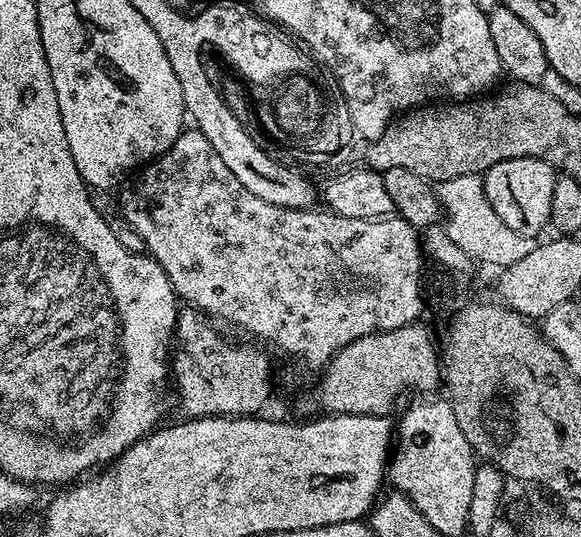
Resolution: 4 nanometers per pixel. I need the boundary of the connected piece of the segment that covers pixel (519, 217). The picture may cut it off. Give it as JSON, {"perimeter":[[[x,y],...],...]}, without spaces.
{"perimeter":[[[514,158],[501,164],[493,164],[493,168],[482,175],[485,196],[497,216],[505,224],[509,224],[513,231],[531,238],[541,235],[543,229],[548,229],[556,177],[556,170],[545,164],[545,160],[536,158]]]}

